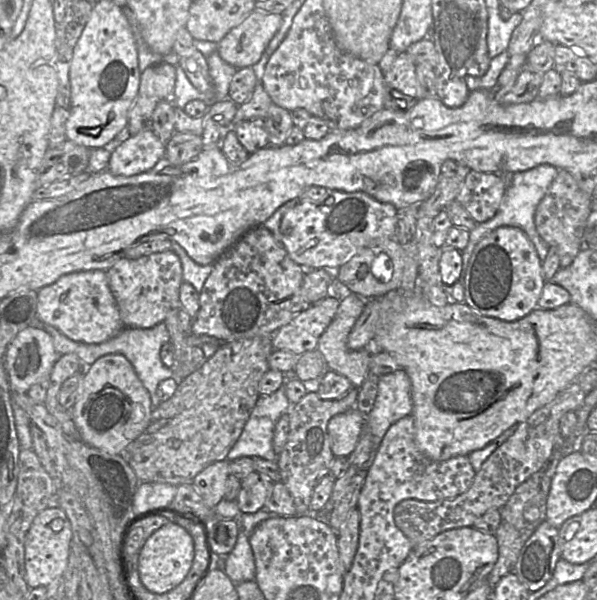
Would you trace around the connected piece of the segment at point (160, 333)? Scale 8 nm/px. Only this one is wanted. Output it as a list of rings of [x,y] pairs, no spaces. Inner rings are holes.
[[[164,322],[151,328],[124,328],[116,336],[98,344],[73,341],[51,325],[45,324],[44,330],[51,335],[55,351],[58,355],[75,353],[86,366],[93,364],[97,359],[107,354],[124,355],[130,361],[139,379],[150,393],[153,409],[161,403],[161,399],[157,396],[159,383],[169,378],[176,379],[179,382],[179,379],[174,376],[172,369],[162,362],[160,356],[162,346],[170,342],[170,335]]]

